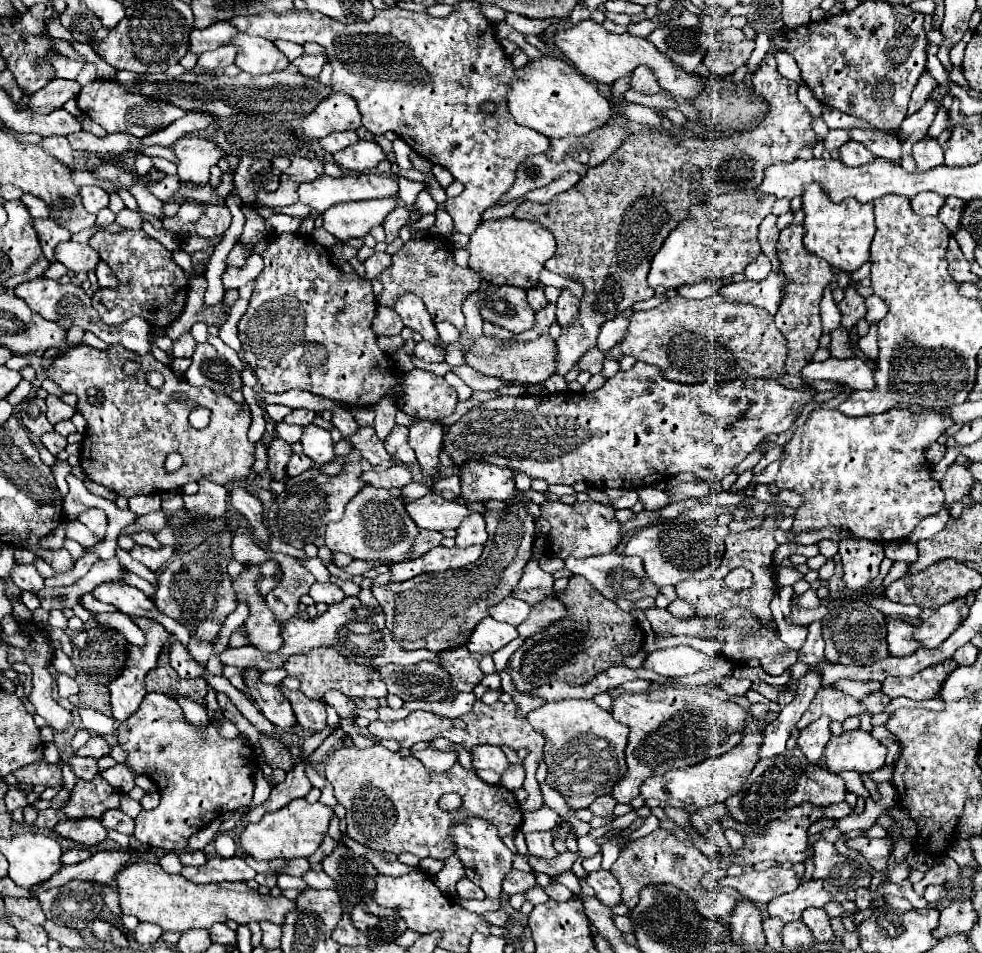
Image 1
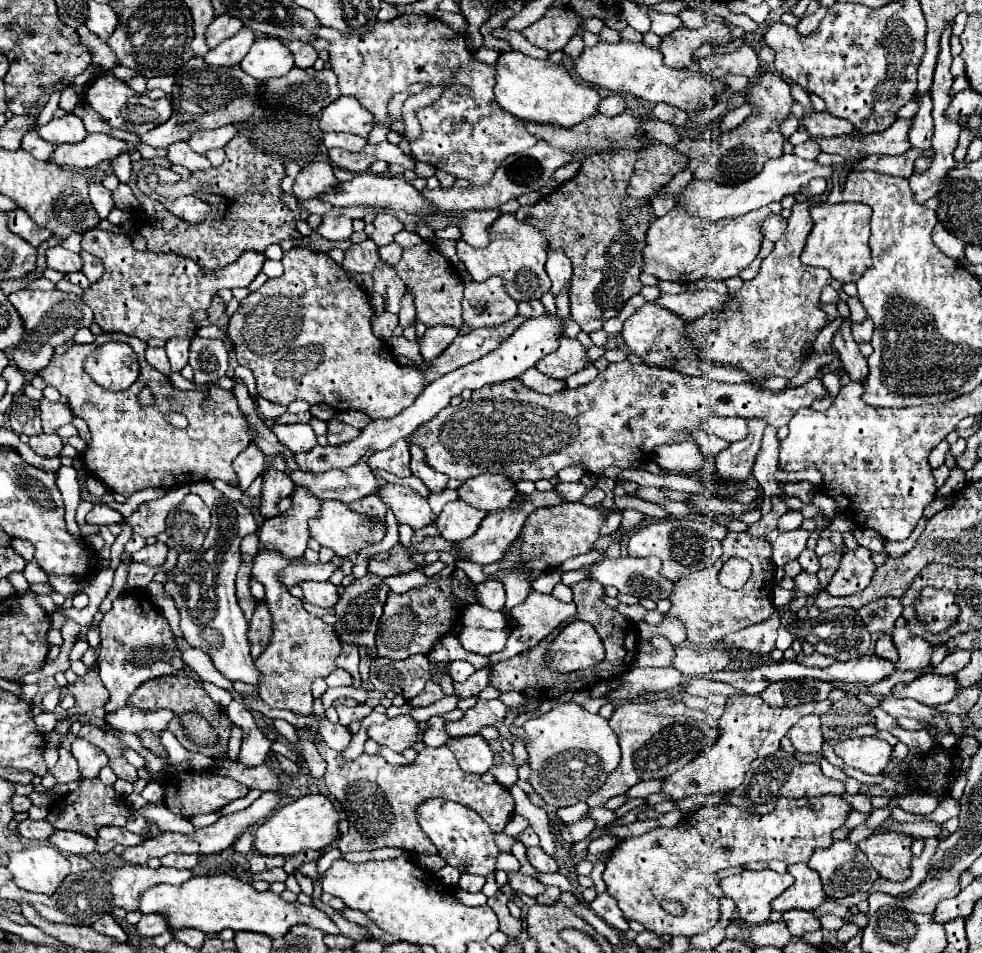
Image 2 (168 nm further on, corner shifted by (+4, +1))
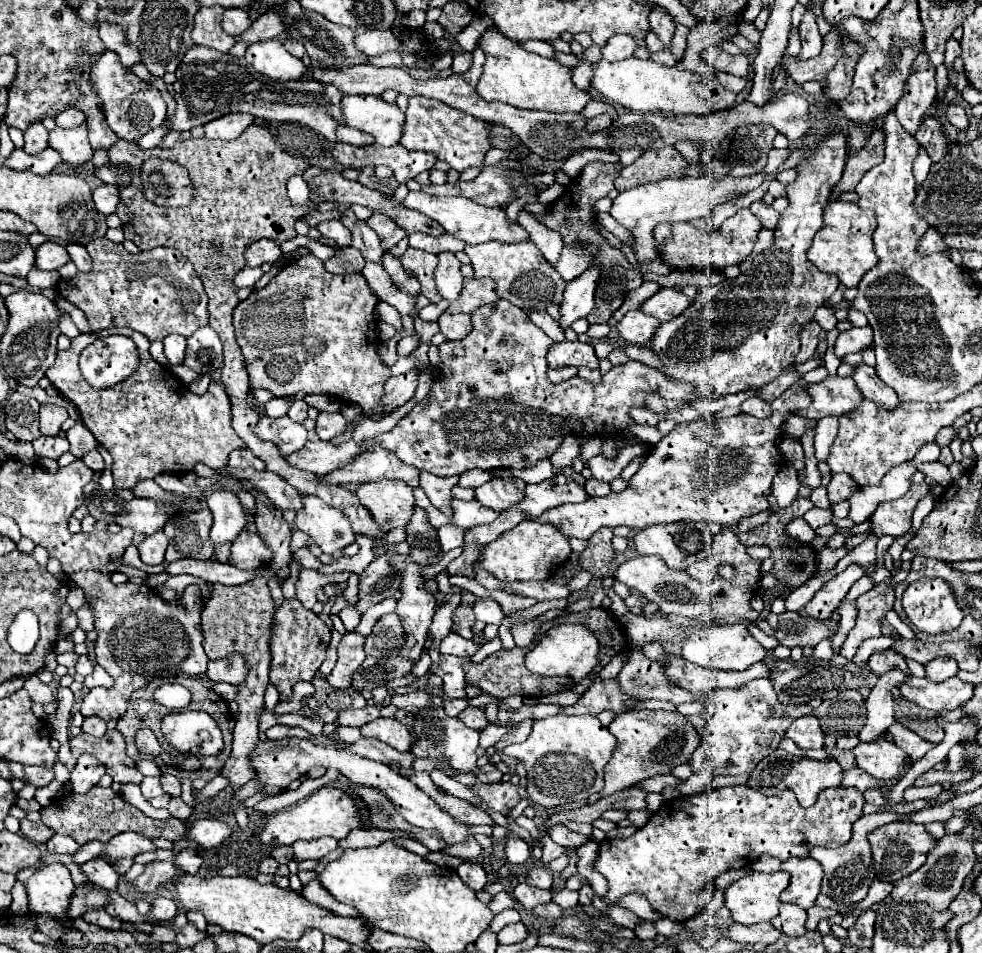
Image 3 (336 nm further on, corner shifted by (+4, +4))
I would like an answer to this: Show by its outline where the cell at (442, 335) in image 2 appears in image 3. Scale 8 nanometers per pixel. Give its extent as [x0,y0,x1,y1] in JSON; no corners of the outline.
[438,312,472,340]

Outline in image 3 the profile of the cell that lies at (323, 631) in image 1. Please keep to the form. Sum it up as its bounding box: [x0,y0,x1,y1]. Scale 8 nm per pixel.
[352,558,400,614]

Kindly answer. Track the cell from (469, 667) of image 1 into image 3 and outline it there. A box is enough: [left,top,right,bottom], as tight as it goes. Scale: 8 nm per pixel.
[392,692,432,714]

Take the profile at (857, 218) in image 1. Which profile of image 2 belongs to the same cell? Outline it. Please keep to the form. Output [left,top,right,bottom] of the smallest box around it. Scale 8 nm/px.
[802,203,872,283]

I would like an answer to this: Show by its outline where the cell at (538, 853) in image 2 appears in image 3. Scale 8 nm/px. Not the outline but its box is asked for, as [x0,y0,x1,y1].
[526,866,552,888]

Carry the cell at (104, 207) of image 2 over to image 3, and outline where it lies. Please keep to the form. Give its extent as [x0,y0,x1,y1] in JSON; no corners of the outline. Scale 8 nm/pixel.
[92,184,118,214]

